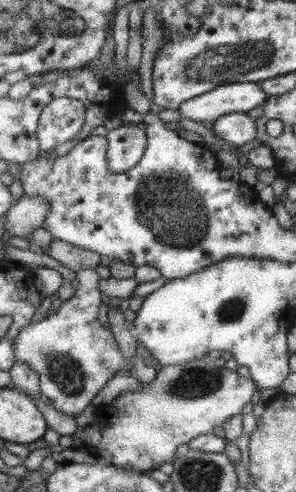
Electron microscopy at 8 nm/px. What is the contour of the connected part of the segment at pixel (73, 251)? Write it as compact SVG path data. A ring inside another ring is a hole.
M54 240L49 246L48 255L76 274L81 270L101 266L101 255L91 250L72 246L69 242Z

